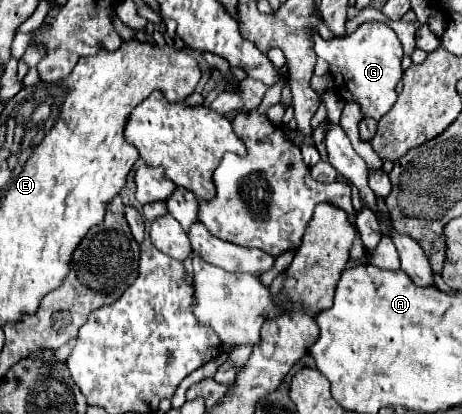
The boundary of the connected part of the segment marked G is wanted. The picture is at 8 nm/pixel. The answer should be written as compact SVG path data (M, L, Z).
M365 21L351 35L323 41L315 37L315 51L329 63L329 73L335 81L335 91L345 101L359 101L365 117L379 121L397 99L397 83L403 79L403 47L397 33L381 21Z

